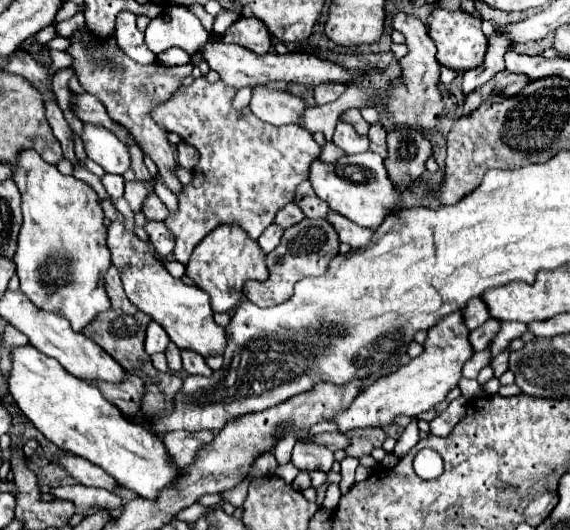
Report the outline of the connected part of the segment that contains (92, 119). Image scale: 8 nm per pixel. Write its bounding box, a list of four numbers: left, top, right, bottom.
[74,93,126,141]

